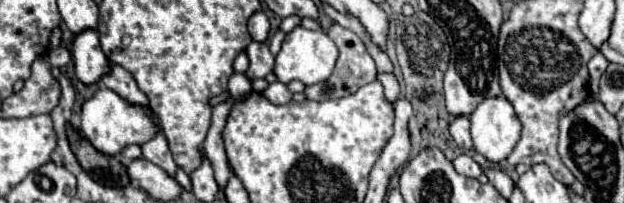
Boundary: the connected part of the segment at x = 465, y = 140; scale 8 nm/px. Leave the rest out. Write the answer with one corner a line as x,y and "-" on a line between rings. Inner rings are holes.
466,115
454,117
450,123
450,135
452,139
464,147
464,149
472,149
472,137
470,137
470,121

